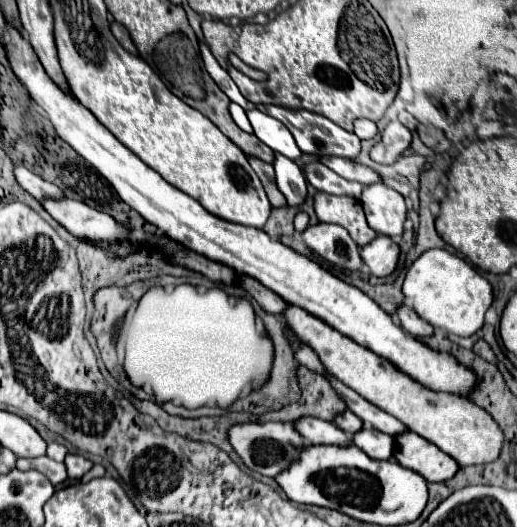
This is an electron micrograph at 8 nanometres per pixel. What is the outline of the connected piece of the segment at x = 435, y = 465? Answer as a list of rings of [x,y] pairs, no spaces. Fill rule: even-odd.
[[[409,431],[409,435],[401,435],[401,439],[395,439],[395,443],[395,459],[403,467],[421,473],[429,483],[443,483],[453,479],[459,471],[457,461],[413,431]]]

